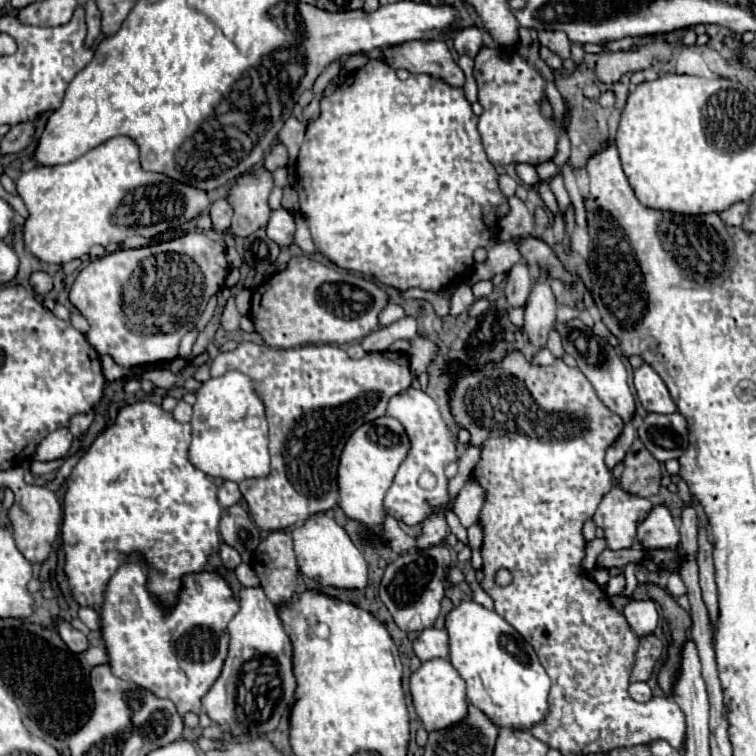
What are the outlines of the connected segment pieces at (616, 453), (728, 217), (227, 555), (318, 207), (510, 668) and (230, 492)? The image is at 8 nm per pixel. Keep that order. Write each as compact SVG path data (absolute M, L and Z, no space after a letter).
M626 423L626 427L624 427L622 435L618 437L618 441L606 451L606 465L608 465L608 469L612 469L616 463L620 463L620 461L624 459L624 455L626 455L626 451L630 449L634 437L636 437L634 425L632 425L632 423Z
M734 203L726 211L722 211L720 215L722 215L722 221L726 225L740 225L742 219L744 219L744 215L746 215L746 211L748 211L748 205L746 203Z
M222 543L220 547L220 557L222 557L222 565L228 569L228 571L234 571L238 565L240 565L240 553L234 551L232 547L228 547L226 543Z
M372 59L362 69L350 73L332 95L324 97L320 101L320 109L322 109L320 117L312 121L306 129L306 139L300 147L298 167L296 167L298 181L300 181L300 209L308 219L316 249L324 257L328 257L334 265L348 271L372 275L380 283L396 287L400 291L418 287L418 289L436 293L444 289L448 283L454 283L452 281L454 277L466 273L474 265L474 257L472 257L474 249L486 247L496 239L498 221L508 213L508 199L498 189L498 173L482 149L480 133L476 129L478 117L472 113L472 107L464 97L464 91L454 89L444 81L432 79L430 75L410 75L408 79L400 81L394 69L384 59Z
M464 601L448 613L446 631L450 635L450 661L466 681L468 701L496 727L530 731L548 715L550 677L532 645L496 611L488 611L474 601Z
M224 481L224 485L218 489L218 501L224 509L236 505L242 499L242 493L238 489L238 483L234 481Z

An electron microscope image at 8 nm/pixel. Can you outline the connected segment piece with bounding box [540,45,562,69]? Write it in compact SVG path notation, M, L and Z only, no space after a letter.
M540 45L540 57L546 61L546 65L548 67L552 67L552 69L560 69L562 67L562 59L558 59L558 55L554 55L550 49L546 49L546 47L542 47Z

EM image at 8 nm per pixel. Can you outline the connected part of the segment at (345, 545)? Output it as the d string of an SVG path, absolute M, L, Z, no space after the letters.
M326 513L310 517L304 527L296 527L294 533L294 551L302 575L314 579L322 587L338 589L364 589L368 585L368 563L356 545L350 541L346 531Z

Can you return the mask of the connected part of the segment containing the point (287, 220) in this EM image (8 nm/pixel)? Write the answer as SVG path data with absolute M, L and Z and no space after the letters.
M280 207L280 209L272 211L270 223L266 227L266 233L272 241L276 241L280 247L290 245L294 241L294 229L296 229L296 223L288 209Z

